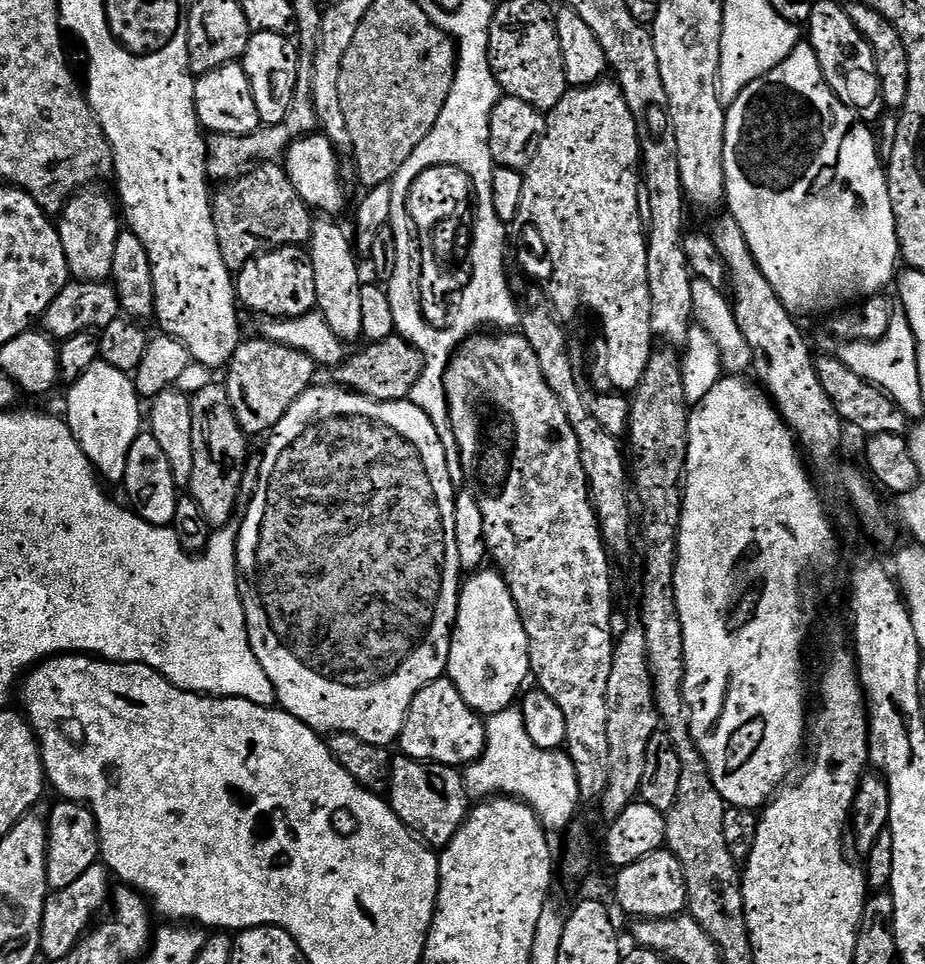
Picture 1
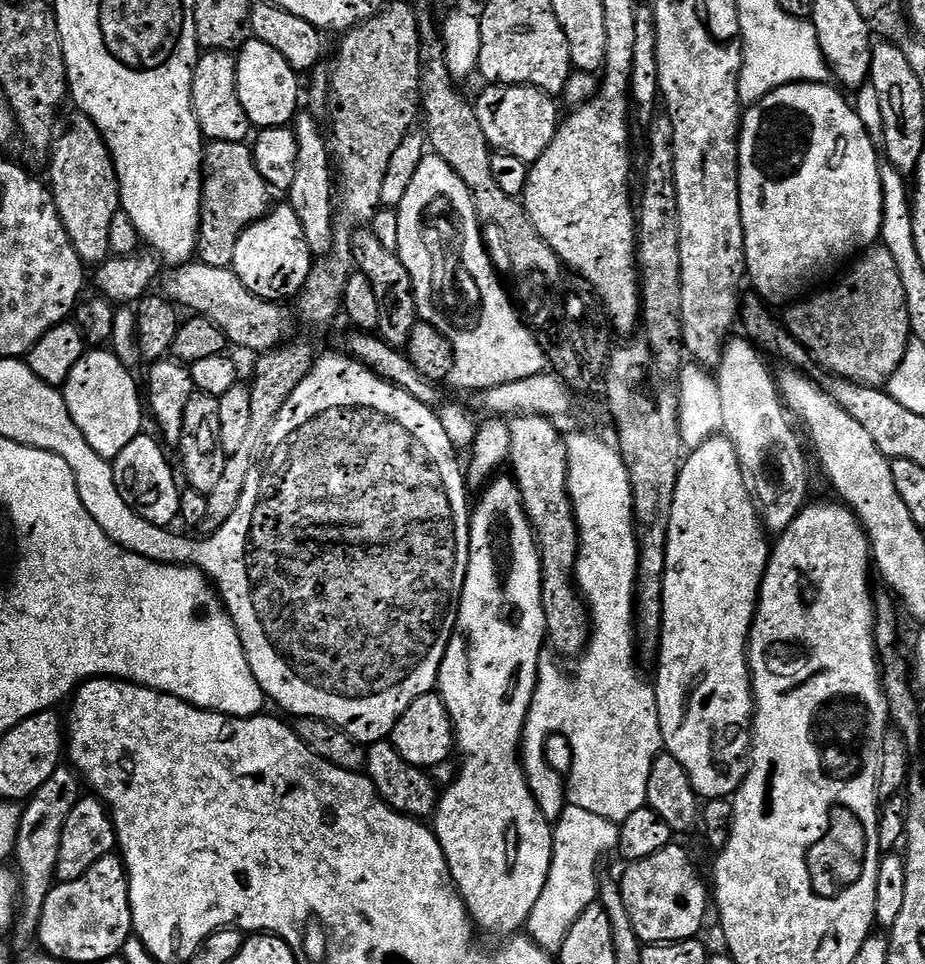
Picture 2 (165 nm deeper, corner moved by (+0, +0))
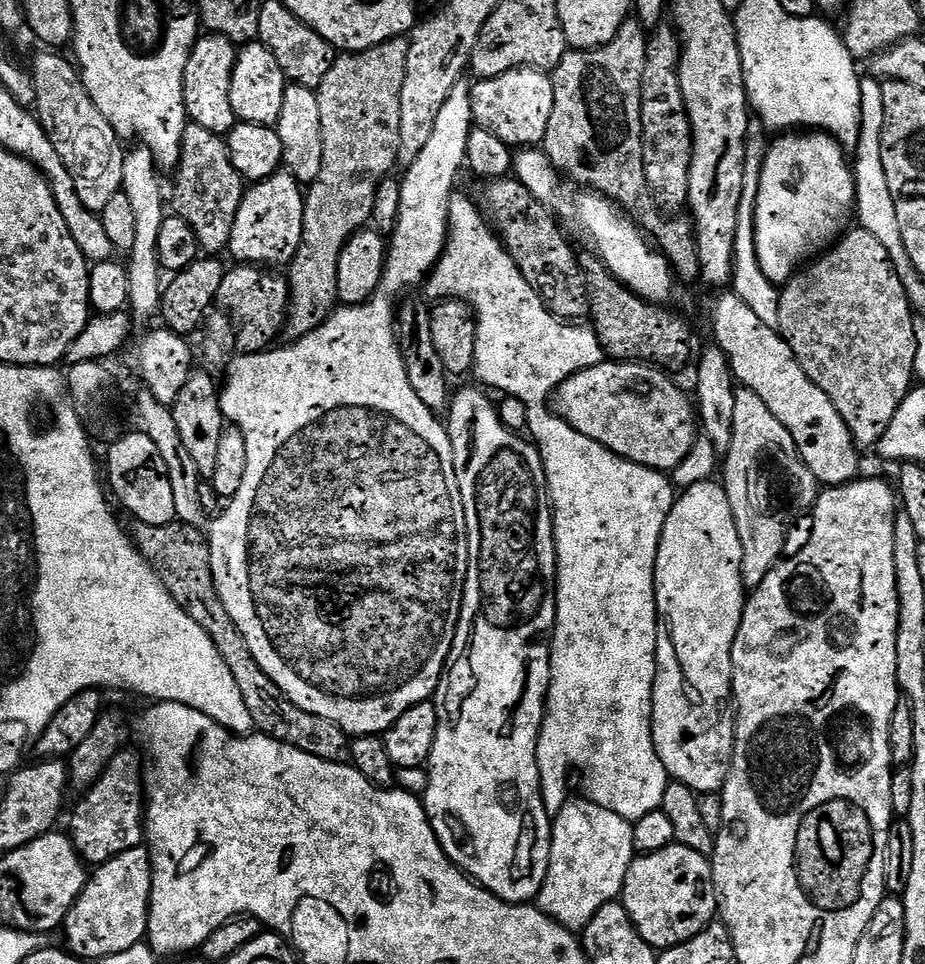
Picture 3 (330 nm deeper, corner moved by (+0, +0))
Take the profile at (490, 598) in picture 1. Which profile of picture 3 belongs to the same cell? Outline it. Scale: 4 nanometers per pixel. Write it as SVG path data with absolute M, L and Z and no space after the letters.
M479 387L476 388L464 388L461 392L457 391L446 412L448 437L454 450L454 470L466 514L468 577L464 583L464 601L460 607L460 621L456 627L456 637L434 697L438 726L434 734L432 753L426 765L429 784L423 792L422 803L428 819L432 821L432 829L442 850L460 871L468 873L480 887L485 888L488 892L493 892L498 899L505 900L507 904L527 904L535 901L540 895L548 873L550 846L552 845L553 817L550 812L548 816L549 805L545 801L544 791L540 788L540 771L536 751L538 750L540 727L544 721L544 703L548 701L548 687L550 686L552 654L550 640L546 634L551 634L556 625L556 539L552 525L552 502L548 499L548 483L540 452L536 449L535 443L527 439L524 441L523 435L510 431L502 422L494 400L492 404L491 398L488 397L491 395Z

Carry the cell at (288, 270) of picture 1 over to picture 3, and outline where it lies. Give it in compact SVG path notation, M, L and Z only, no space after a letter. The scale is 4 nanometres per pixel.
M277 174L255 181L245 191L238 206L238 218L234 218L234 230L227 246L227 251L232 252L233 261L257 266L291 264L302 242L305 195L302 185L287 174Z

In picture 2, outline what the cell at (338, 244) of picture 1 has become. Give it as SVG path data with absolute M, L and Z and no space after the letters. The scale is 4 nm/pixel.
M304 110L297 115L291 130L298 142L298 162L294 172L294 182L286 193L287 203L292 205L294 214L298 214L298 222L302 222L302 230L306 234L306 242L310 246L313 257L324 258L332 251L332 244L336 241L336 228L332 224L332 208L334 212L334 157L330 151L329 141L320 133L320 124L311 111Z

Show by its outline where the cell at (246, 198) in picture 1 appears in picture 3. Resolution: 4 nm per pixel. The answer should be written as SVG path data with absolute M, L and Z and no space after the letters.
M189 122L182 134L180 163L176 165L174 175L176 175L175 215L190 222L205 253L220 254L220 251L223 253L230 242L234 218L238 218L238 206L246 191L246 181L238 174L228 153L227 139L206 130L206 126Z

